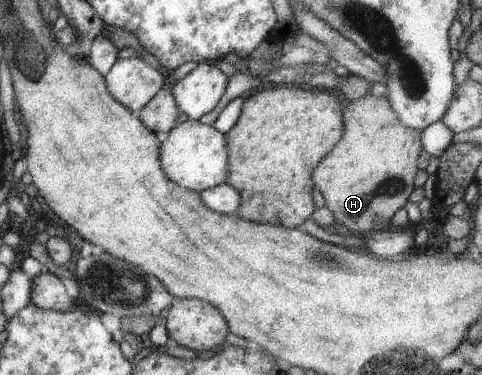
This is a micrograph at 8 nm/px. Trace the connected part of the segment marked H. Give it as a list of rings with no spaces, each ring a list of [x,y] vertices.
[[[371,93],[350,101],[344,112],[344,126],[346,131],[342,139],[326,153],[312,172],[314,189],[321,192],[324,207],[334,215],[334,222],[343,225],[351,234],[387,230],[395,211],[403,207],[413,191],[417,155],[422,146],[419,143],[419,130],[403,126],[387,96],[374,96]]]

